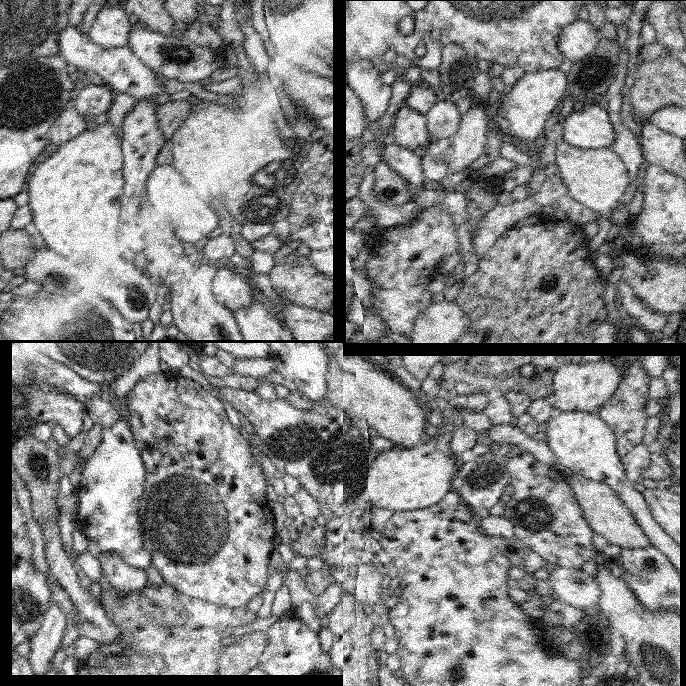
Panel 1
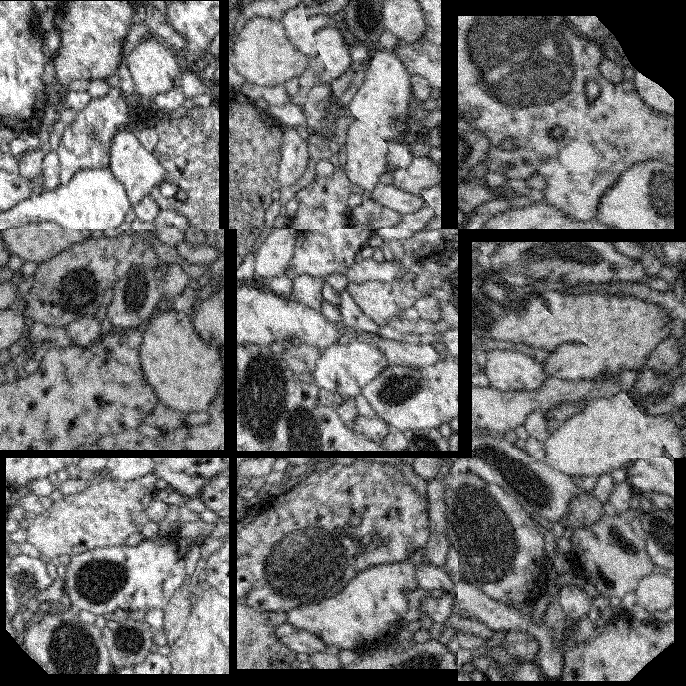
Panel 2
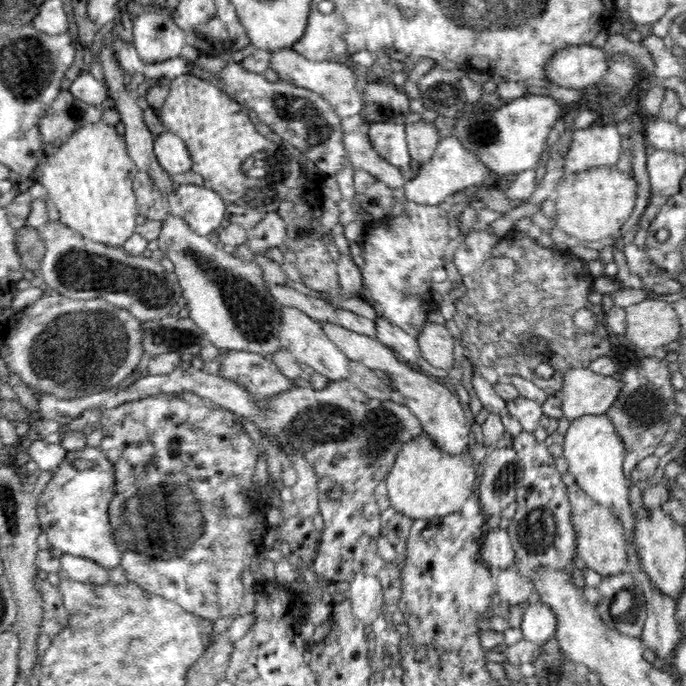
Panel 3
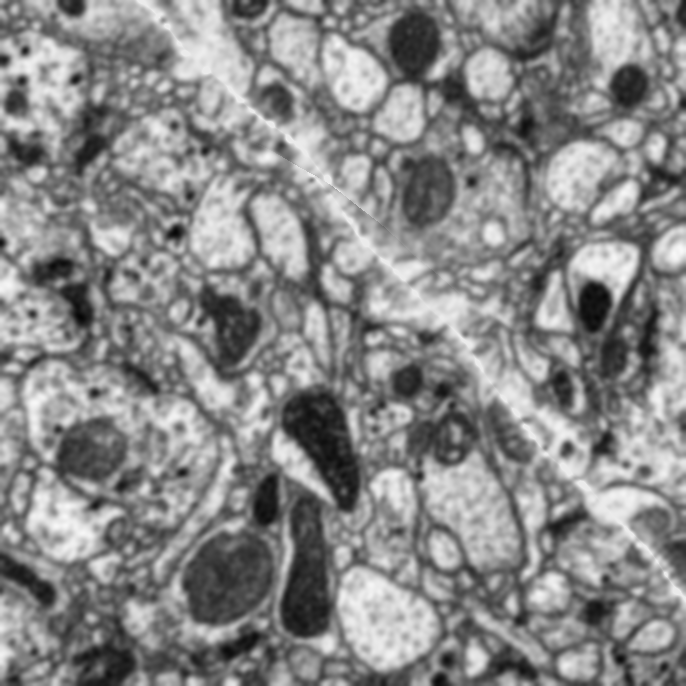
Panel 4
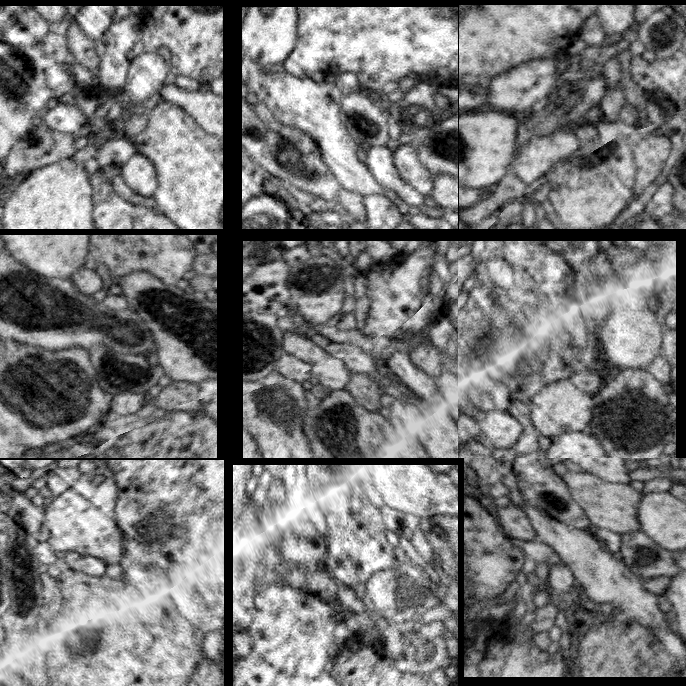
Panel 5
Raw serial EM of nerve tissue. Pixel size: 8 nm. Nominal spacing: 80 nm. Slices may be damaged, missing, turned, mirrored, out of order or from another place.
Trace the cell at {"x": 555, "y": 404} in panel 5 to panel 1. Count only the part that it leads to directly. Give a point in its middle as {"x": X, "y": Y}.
{"x": 574, "y": 387}

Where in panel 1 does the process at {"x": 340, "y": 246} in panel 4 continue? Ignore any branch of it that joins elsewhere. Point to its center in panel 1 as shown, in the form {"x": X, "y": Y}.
{"x": 441, "y": 325}

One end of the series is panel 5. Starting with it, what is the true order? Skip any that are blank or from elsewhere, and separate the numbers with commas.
5, 4, 3, 2, 1

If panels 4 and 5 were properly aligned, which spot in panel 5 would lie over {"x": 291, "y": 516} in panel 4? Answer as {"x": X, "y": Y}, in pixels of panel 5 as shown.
{"x": 123, "y": 348}

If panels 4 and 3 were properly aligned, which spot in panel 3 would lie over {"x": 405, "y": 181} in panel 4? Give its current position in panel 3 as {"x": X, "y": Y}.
{"x": 530, "y": 368}

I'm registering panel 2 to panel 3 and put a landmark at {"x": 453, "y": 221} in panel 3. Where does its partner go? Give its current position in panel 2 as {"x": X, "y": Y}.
{"x": 325, "y": 165}

